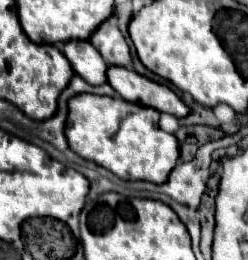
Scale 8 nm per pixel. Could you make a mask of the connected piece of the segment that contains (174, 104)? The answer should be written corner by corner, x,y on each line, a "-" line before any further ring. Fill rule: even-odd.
109,68
107,82
127,102
151,106
159,112
167,112
167,114
173,114
177,118
185,118
191,112
189,106
185,106
185,102
171,88
153,82
153,80
137,74
135,70

